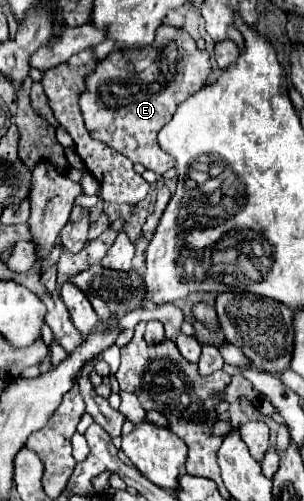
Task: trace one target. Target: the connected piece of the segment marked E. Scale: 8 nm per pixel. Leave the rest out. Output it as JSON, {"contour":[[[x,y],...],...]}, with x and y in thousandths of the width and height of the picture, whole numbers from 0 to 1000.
{"contour":[[[530,48],[497,92],[477,92],[470,100],[431,100],[431,108],[391,108],[391,100],[378,100],[319,128],[313,144],[286,156],[286,180],[266,188],[260,200],[280,251],[313,279],[345,283],[391,307],[418,311],[431,323],[457,323],[477,335],[503,339],[516,351],[530,351],[576,331],[576,315],[523,295],[516,259],[549,248],[549,240],[576,228],[576,216],[609,196],[622,196],[628,188],[655,184],[668,172],[688,168],[694,148],[701,136],[694,136],[688,104],[655,100],[615,60]]]}

